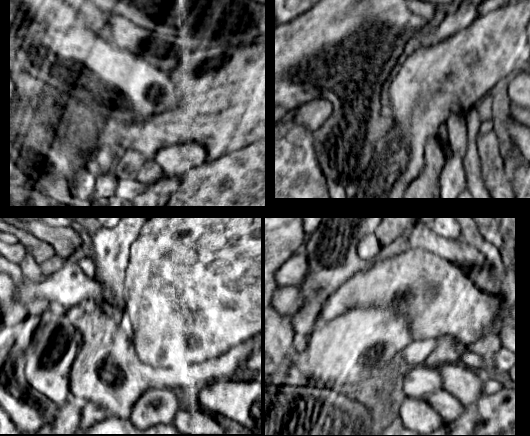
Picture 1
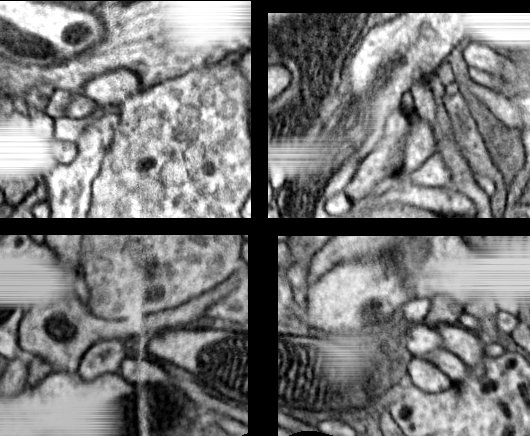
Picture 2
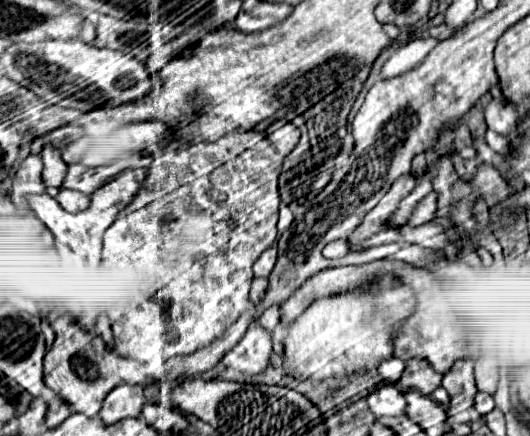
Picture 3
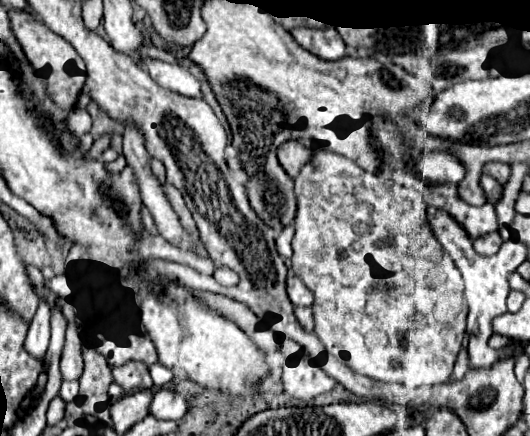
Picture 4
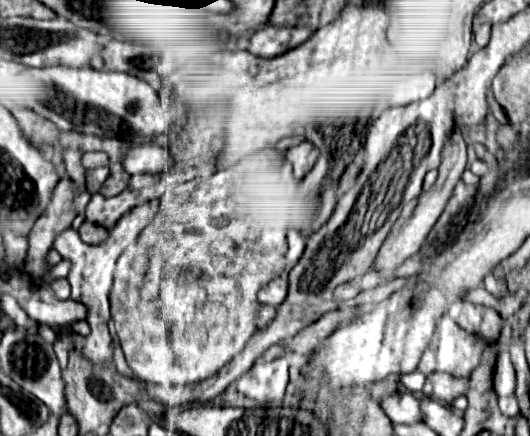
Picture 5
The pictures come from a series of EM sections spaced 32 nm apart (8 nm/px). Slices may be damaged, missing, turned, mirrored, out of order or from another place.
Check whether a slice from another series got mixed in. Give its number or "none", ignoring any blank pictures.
none

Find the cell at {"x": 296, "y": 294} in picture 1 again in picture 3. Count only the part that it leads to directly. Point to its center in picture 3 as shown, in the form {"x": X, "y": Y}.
{"x": 258, "y": 288}

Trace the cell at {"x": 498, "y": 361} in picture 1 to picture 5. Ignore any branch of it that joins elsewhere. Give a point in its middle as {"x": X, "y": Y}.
{"x": 508, "y": 405}

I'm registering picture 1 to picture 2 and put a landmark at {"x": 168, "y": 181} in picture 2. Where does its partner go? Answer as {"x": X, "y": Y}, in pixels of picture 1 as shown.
{"x": 202, "y": 248}

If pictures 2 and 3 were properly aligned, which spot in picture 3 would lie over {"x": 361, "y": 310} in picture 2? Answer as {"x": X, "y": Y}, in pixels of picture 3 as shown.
{"x": 332, "y": 359}

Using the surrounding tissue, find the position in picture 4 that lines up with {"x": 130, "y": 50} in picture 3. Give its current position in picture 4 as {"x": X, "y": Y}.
{"x": 453, "y": 81}

